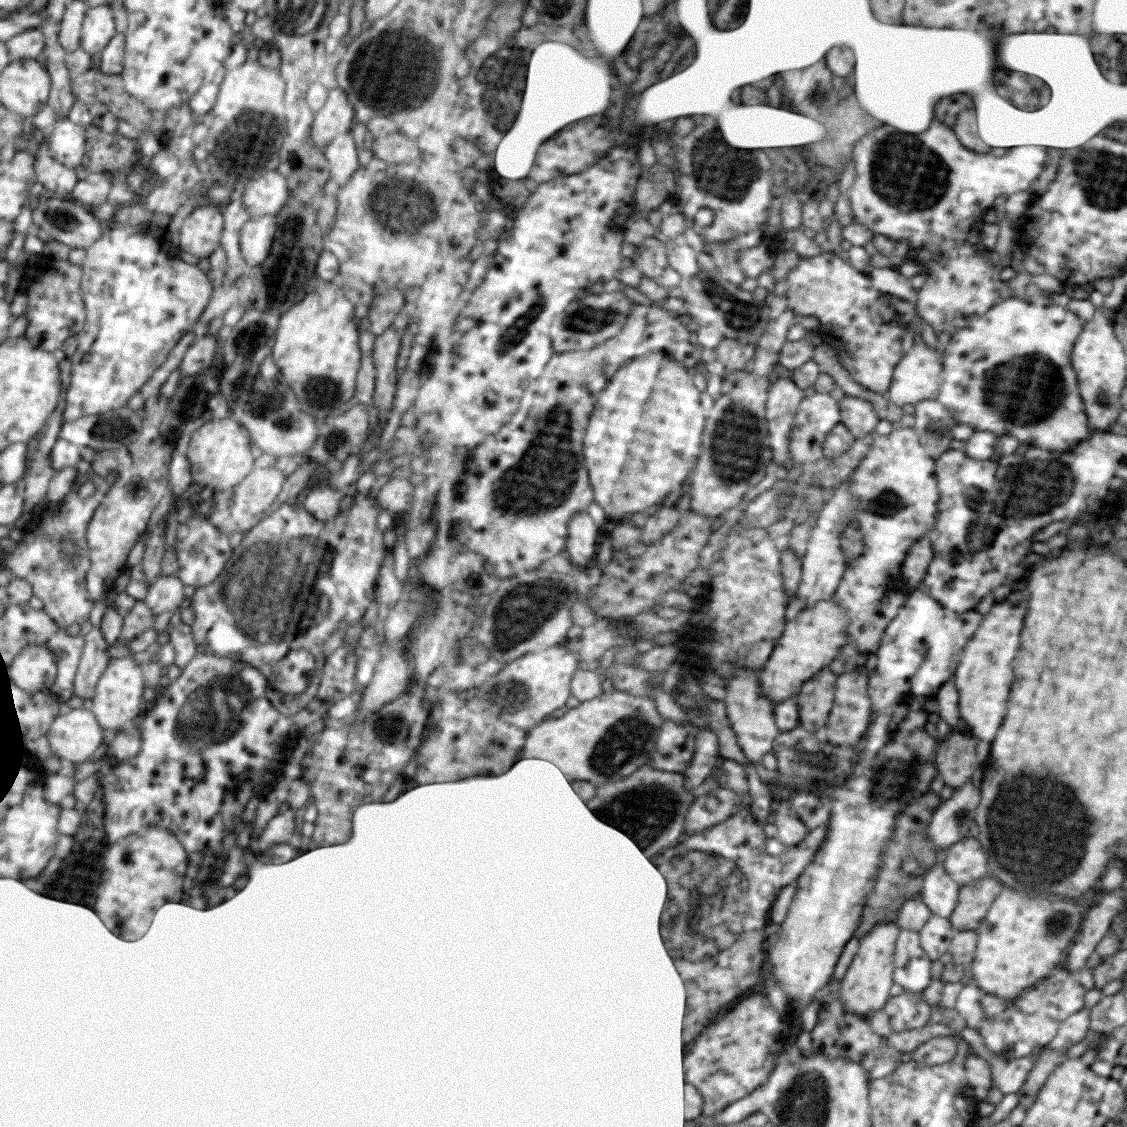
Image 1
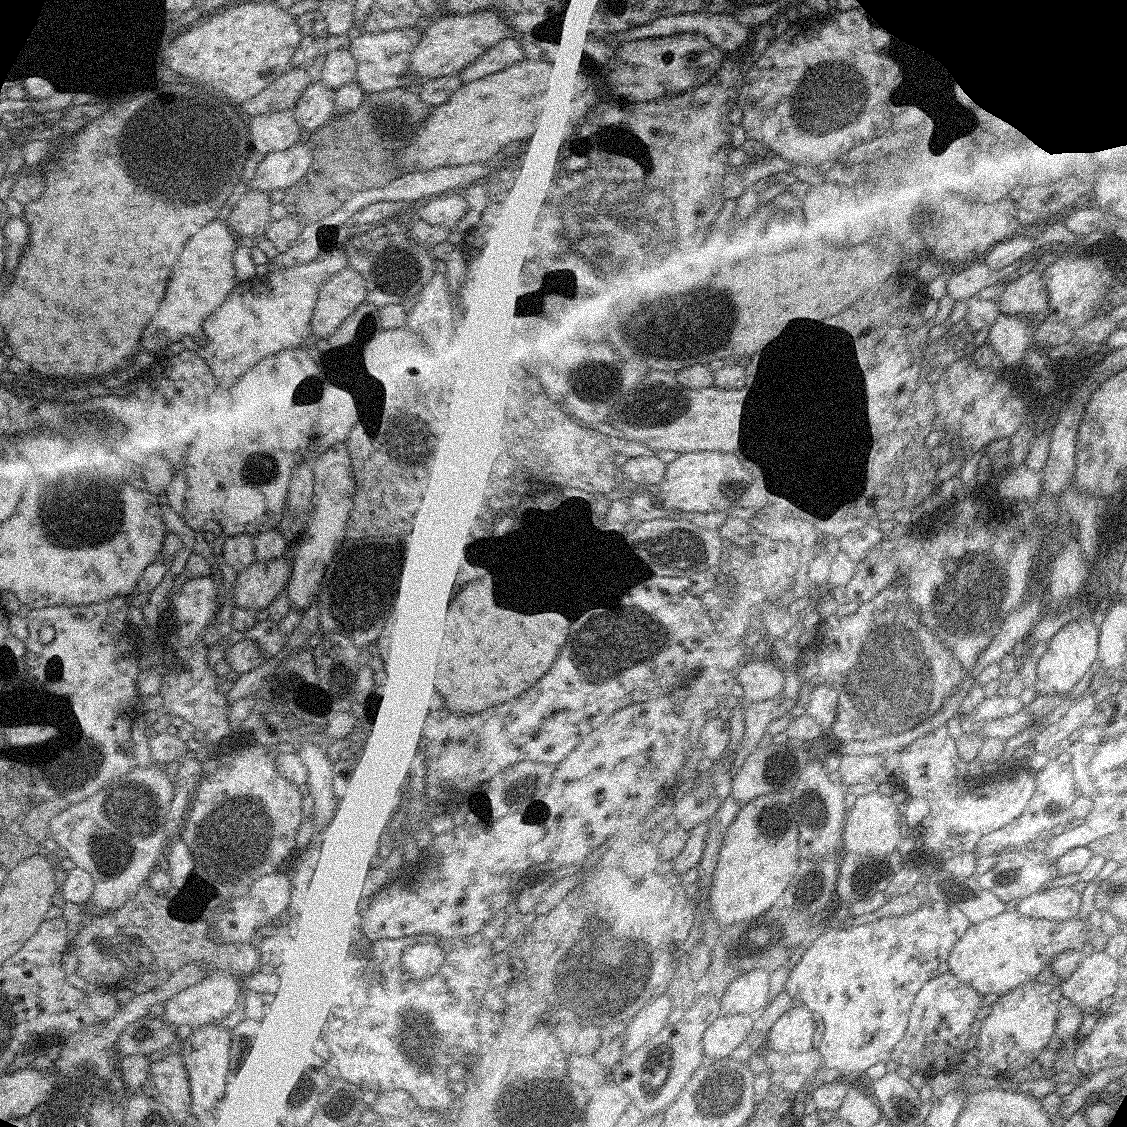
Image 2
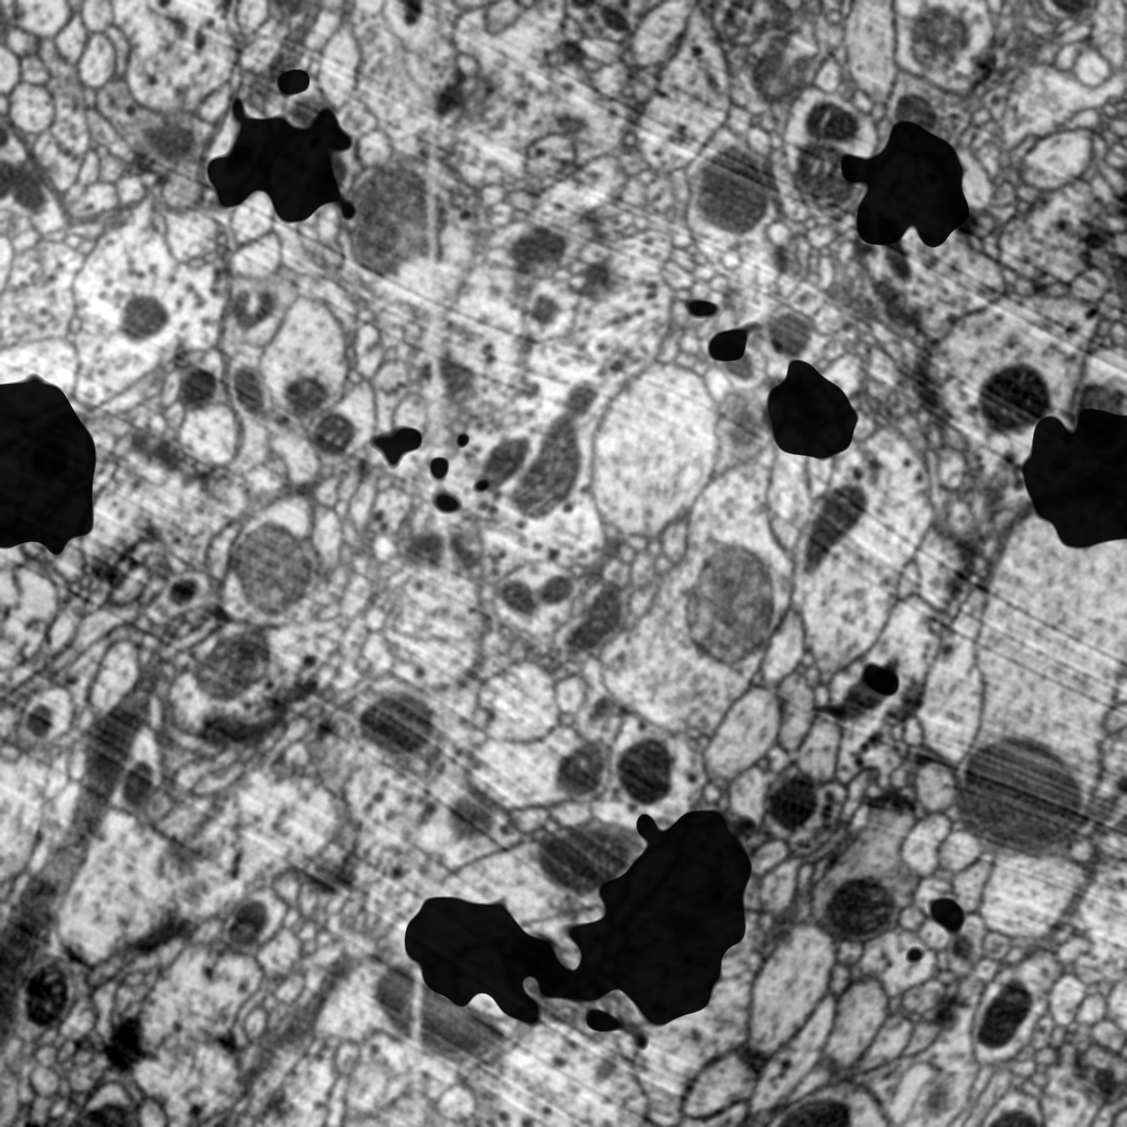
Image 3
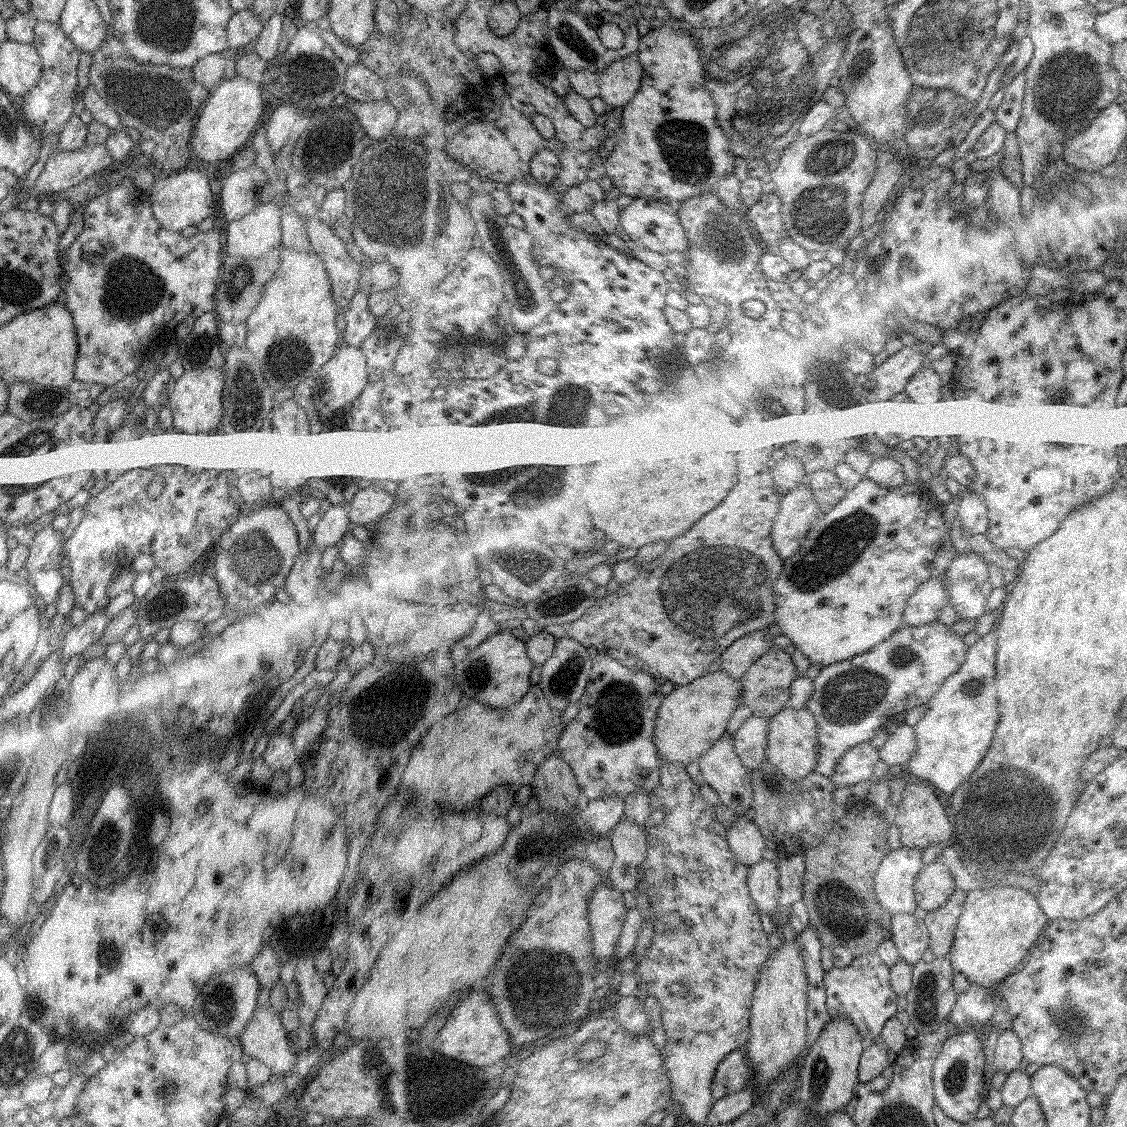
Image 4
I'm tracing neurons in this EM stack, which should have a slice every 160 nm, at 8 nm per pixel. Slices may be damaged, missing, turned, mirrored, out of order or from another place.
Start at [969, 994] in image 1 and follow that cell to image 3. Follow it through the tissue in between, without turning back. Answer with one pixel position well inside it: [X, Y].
[1017, 998]

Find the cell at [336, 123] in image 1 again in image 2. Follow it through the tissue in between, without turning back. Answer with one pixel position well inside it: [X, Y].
[608, 1101]

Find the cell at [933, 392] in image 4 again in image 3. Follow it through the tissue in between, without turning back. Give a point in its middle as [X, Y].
[883, 369]

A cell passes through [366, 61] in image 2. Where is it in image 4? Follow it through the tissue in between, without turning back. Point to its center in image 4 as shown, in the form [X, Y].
[867, 995]

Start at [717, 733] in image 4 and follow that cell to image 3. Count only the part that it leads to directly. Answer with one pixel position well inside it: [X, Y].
[753, 727]

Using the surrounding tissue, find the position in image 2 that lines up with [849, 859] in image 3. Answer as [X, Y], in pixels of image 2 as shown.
[382, 183]

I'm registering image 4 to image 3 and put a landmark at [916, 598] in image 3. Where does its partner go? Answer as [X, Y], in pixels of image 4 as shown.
[937, 615]

